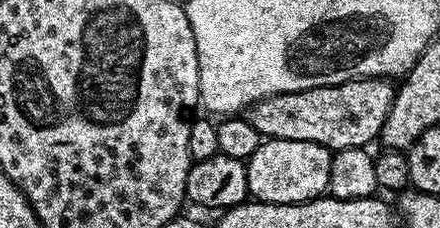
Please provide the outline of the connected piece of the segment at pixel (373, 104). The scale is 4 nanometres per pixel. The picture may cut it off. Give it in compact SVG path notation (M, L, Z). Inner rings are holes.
M360 77L331 85L330 87L316 87L310 91L296 91L283 93L275 97L267 97L254 103L248 108L247 118L265 139L286 139L287 141L315 141L330 151L342 151L352 147L370 146L369 142L376 140L383 129L383 121L387 121L387 113L391 113L391 105L397 96L397 87L388 78L362 79Z

